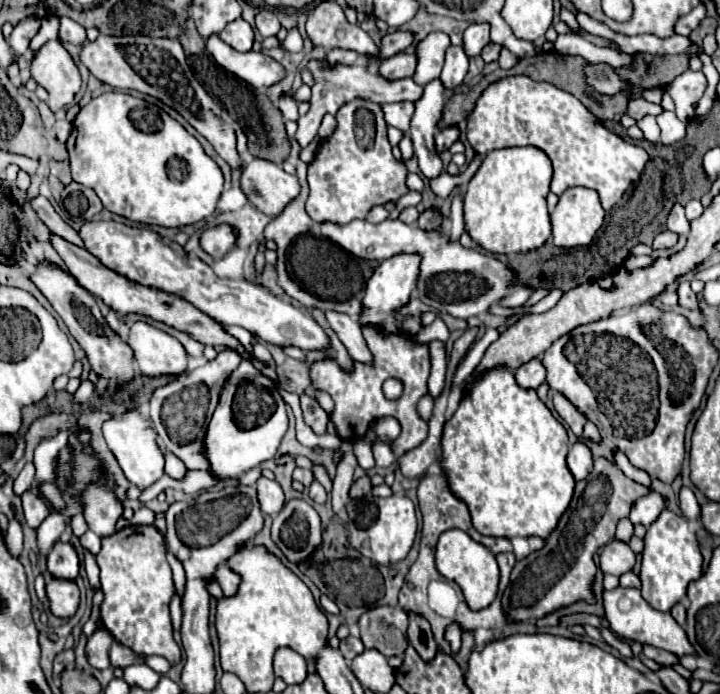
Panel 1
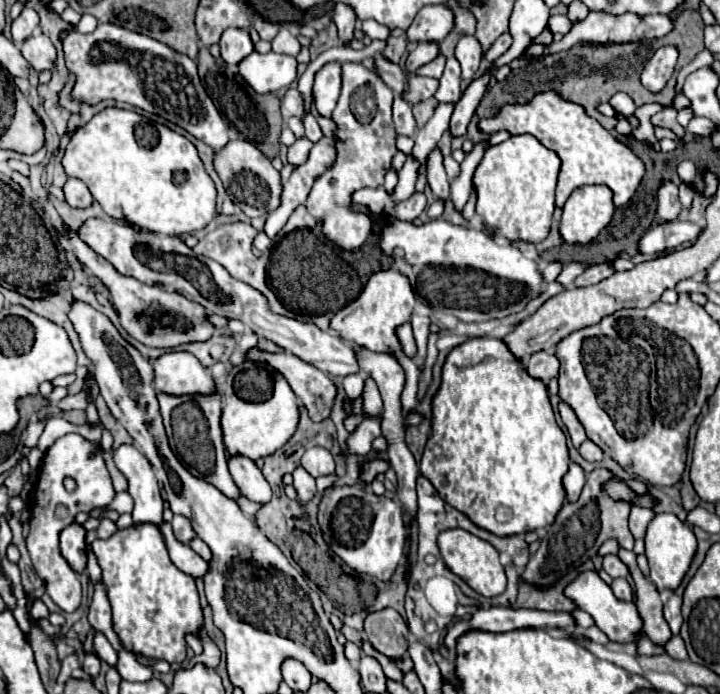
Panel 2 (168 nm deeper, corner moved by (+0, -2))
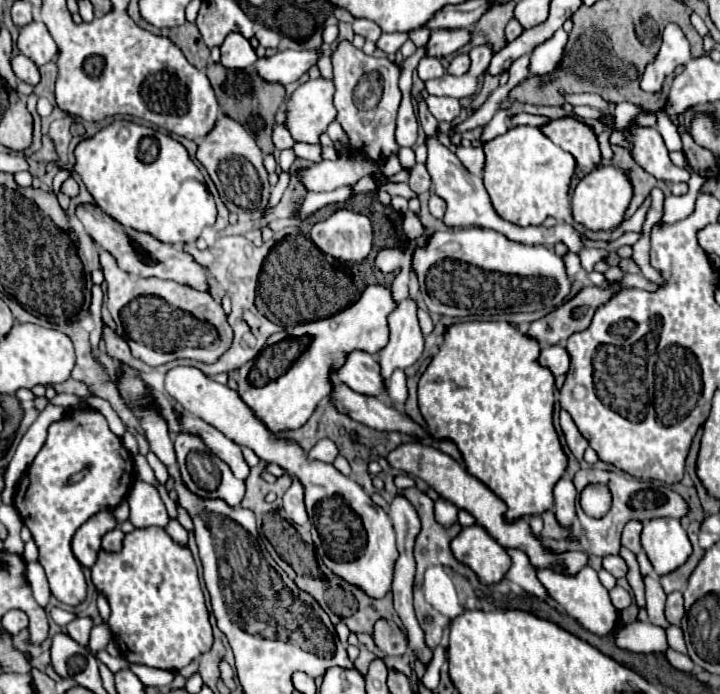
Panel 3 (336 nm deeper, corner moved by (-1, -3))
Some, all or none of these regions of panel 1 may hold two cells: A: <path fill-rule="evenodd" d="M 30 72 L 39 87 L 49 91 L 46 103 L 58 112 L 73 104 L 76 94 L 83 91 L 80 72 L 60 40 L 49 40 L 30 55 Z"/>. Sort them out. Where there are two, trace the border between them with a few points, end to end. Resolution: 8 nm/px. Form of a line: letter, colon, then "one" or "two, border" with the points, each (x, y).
A: one

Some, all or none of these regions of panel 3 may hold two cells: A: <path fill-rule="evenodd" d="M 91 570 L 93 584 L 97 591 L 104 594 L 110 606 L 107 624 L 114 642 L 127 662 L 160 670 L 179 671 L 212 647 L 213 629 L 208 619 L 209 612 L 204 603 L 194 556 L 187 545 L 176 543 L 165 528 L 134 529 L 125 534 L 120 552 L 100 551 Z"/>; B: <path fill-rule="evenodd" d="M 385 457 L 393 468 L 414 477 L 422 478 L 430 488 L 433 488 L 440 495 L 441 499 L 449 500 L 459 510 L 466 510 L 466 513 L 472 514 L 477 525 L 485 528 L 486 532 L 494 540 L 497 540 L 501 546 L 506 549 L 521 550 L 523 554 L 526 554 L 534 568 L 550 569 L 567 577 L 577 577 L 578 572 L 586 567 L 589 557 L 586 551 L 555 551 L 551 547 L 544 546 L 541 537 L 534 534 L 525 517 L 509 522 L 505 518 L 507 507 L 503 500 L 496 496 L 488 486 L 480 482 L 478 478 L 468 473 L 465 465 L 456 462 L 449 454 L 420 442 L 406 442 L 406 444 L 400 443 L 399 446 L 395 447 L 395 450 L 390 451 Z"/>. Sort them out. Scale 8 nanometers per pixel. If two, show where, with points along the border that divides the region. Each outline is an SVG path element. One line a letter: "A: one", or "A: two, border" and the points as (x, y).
A: one
B: one

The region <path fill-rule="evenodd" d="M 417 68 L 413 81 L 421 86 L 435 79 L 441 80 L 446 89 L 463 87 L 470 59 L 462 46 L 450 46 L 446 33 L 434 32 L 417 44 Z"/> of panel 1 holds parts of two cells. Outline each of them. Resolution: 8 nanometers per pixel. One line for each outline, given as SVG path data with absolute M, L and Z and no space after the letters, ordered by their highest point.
M434 32L417 44L417 68L412 75L413 81L421 86L440 77L446 49L450 46L446 33Z
M449 46L446 49L444 65L439 80L446 89L458 90L463 87L470 59L465 55L462 46Z

